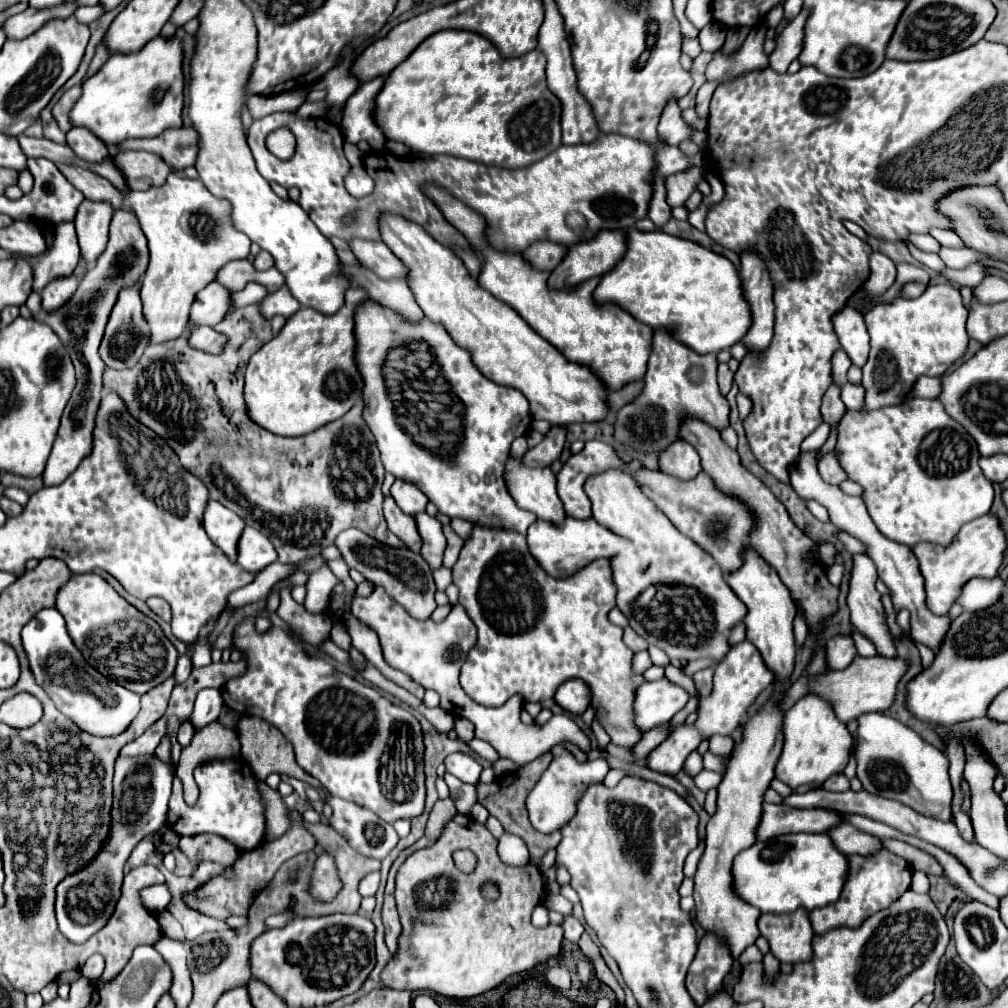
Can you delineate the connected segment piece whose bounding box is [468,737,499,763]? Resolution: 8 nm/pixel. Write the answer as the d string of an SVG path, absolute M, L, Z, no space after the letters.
M475 737L474 741L470 741L468 745L476 751L478 757L484 757L484 759L490 761L491 763L499 759L499 754L496 753L494 747L492 747L490 743L486 743L486 741L480 741L480 739Z

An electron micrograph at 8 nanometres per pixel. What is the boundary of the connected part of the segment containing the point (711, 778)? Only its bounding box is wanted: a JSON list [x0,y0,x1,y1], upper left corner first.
[694,771,722,791]

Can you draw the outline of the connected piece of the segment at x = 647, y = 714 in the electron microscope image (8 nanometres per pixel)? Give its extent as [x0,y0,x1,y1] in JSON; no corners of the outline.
[634,677,690,731]

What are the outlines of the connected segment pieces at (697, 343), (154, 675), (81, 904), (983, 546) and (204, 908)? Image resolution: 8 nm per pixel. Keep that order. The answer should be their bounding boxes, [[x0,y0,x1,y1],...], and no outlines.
[[594,229,750,353],[56,575,178,695],[56,753,174,943],[912,513,1006,615],[188,811,316,919]]

